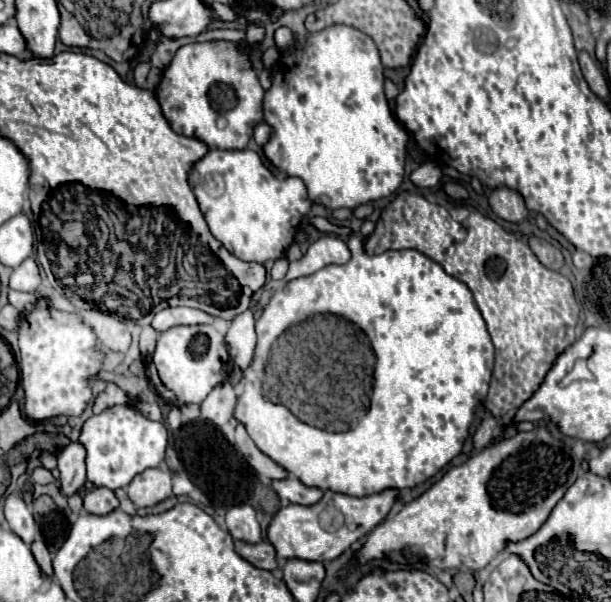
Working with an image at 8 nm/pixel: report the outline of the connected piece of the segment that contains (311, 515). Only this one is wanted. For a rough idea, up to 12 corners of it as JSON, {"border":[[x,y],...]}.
{"border":[[325,491],[281,507],[277,559],[331,561],[377,527],[397,491]]}

